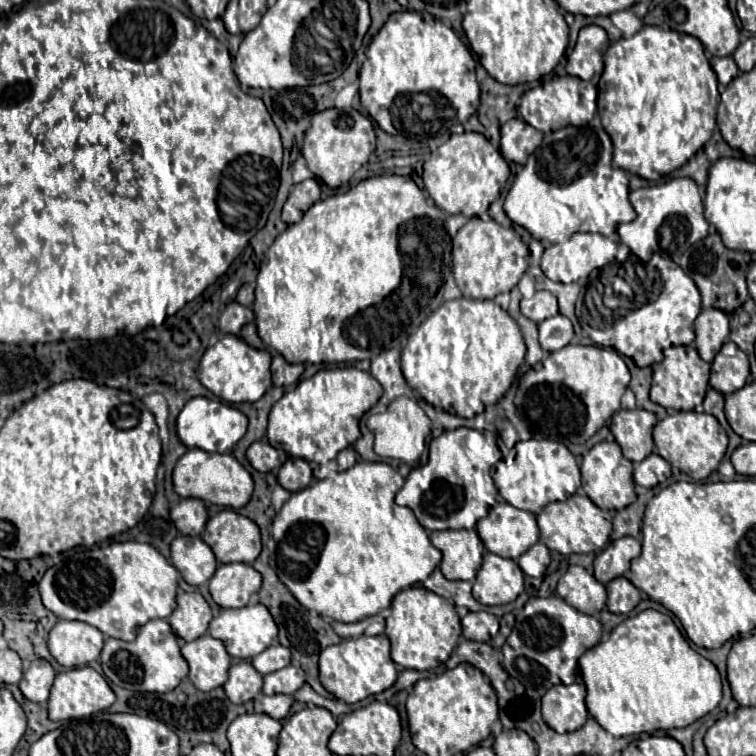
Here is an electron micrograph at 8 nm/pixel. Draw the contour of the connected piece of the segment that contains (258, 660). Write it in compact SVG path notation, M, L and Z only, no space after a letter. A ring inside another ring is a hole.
M271 644L267 650L263 650L261 654L257 654L251 660L255 670L259 674L263 674L263 676L269 674L269 672L275 672L279 668L289 666L289 662L291 662L291 652L285 646L281 646L281 644Z

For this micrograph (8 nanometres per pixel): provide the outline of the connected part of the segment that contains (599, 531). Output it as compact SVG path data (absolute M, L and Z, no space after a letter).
M573 494L565 502L551 502L537 514L537 524L541 530L541 542L549 550L557 550L561 554L587 554L597 552L607 546L611 536L611 522L605 518L603 510L595 506L585 494Z

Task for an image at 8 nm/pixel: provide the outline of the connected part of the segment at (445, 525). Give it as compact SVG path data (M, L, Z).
M455 428L445 430L429 442L427 462L415 466L403 488L397 492L395 502L415 512L417 520L427 530L471 530L477 520L487 516L497 500L497 488L491 478L491 466L501 460L496 435L489 431Z

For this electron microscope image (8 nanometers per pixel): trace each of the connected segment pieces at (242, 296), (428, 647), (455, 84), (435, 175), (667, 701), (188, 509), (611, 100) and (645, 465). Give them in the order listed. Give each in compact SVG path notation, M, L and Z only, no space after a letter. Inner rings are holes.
M243 284L237 292L237 302L243 306L253 306L253 286L251 284Z
M425 588L401 590L386 618L385 635L391 640L391 660L411 670L431 670L443 664L461 638L461 622L455 604Z
M404 11L391 14L389 20L383 24L383 28L373 38L373 42L369 44L365 56L367 58L359 70L361 104L363 104L363 108L367 108L369 116L385 132L389 132L393 136L397 136L397 134L403 134L405 138L417 136L413 132L417 132L415 124L417 124L419 114L411 106L415 94L423 94L423 92L425 94L429 94L429 92L443 94L443 98L447 98L447 102L455 110L453 124L463 124L479 106L479 84L475 80L475 62L471 58L471 52L449 26L445 26L440 19L427 14L426 11Z
M477 132L453 134L443 146L431 152L429 160L423 164L423 182L435 206L447 214L465 214L467 218L487 214L489 204L499 196L507 178L509 164L501 152Z
M643 610L633 618L623 620L613 628L607 640L599 642L579 658L581 676L587 688L587 710L599 722L601 728L613 736L629 736L655 730L685 728L717 708L721 700L721 676L713 662L697 654L681 630L673 624L673 618L657 610Z
M183 498L171 508L171 520L187 536L199 536L207 522L207 508L199 498Z
M643 26L633 38L621 38L603 54L605 70L599 80L597 110L603 128L613 140L613 166L639 174L646 180L659 178L681 168L717 127L716 114L720 101L718 81L709 66L703 44L689 34L679 34L661 26Z
M649 454L645 460L641 460L633 470L633 480L639 486L653 488L657 484L663 484L671 478L671 466L667 460L663 460L659 454Z

